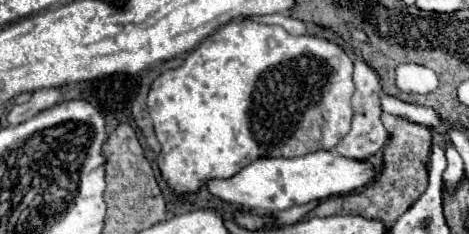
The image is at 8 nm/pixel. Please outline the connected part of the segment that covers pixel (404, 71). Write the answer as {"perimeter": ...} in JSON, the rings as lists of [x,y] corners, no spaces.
{"perimeter":[[[406,63],[396,69],[396,85],[404,93],[430,93],[438,87],[438,77],[424,65]]]}

